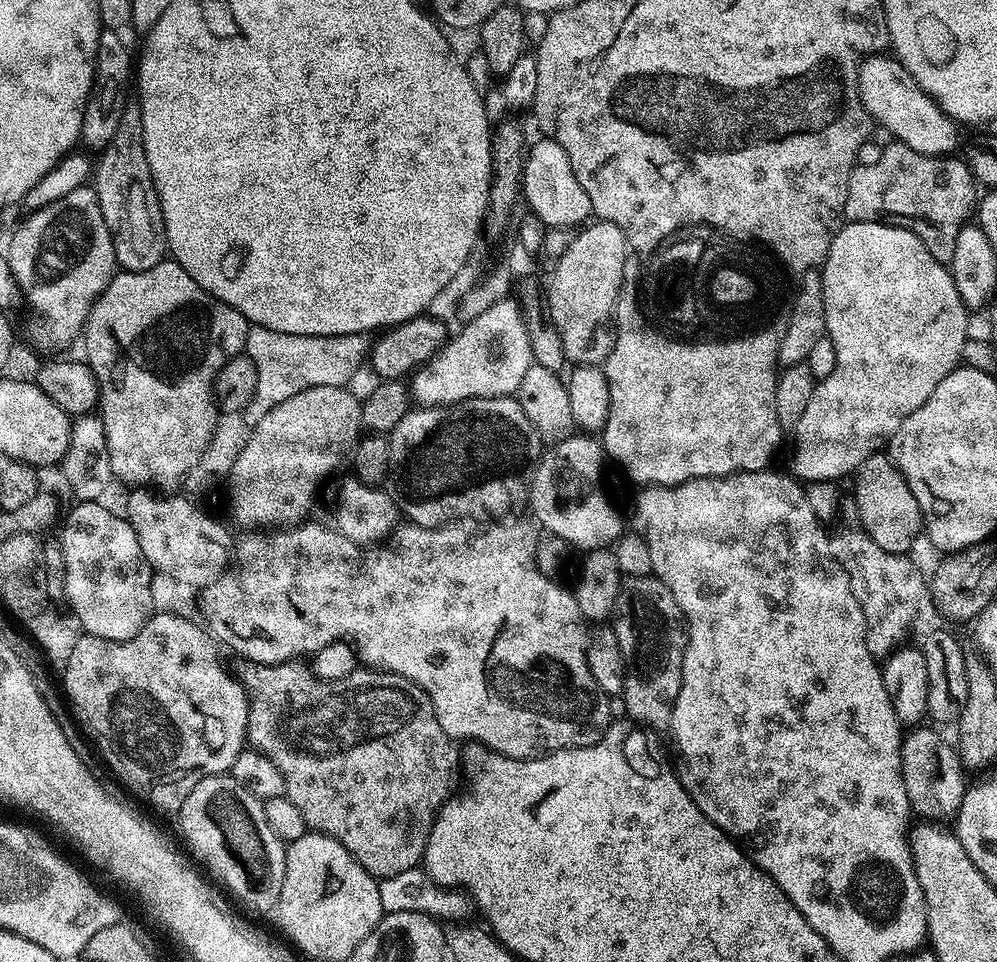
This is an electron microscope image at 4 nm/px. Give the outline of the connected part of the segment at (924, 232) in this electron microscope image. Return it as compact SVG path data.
M888 143L883 145L883 152L877 163L871 166L857 164L848 173L843 219L855 222L879 221L883 218L895 228L913 232L939 264L951 265L962 221L968 218L963 216L968 216L971 212L973 215L974 205L978 200L978 184L972 171L963 159L927 156L918 154L918 150L910 150L910 146L905 144Z

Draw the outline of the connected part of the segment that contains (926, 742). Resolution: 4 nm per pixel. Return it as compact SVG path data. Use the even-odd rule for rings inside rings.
M916 726L912 732L903 737L900 745L900 757L902 758L902 782L906 786L908 806L913 813L918 812L919 817L930 822L944 822L955 817L956 811L964 797L966 787L966 769L960 762L955 747L952 748L935 732L937 729Z

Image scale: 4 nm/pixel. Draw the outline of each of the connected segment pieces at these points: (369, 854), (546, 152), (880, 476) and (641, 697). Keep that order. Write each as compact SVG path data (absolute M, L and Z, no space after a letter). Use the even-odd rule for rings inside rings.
M289 662L275 666L256 666L251 669L253 672L246 679L246 688L250 693L250 705L248 709L248 738L247 743L255 748L257 752L266 754L278 770L282 770L284 778L284 791L298 806L302 818L306 818L309 829L314 832L321 832L324 836L334 838L350 850L350 854L361 864L371 876L383 878L402 874L402 870L410 870L417 867L424 859L424 851L430 838L430 830L434 826L436 816L445 800L449 799L452 788L452 771L456 768L456 748L451 736L446 735L442 726L438 726L438 718L434 714L434 706L430 698L417 684L403 680L400 676L394 676L391 672L378 672L375 670L355 670L340 681L325 683L316 677L313 669L304 662ZM370 680L380 680L380 684L388 684L386 690L380 686L372 690L354 690L354 686L370 686Z
M540 138L533 148L531 145L527 149L522 196L526 204L528 200L532 207L529 208L531 215L540 219L548 228L572 230L583 225L592 216L590 198L586 198L586 190L582 190L578 178L574 178L574 170L570 170L570 158L566 158L566 150L562 150L558 142L547 138Z
M877 454L866 458L862 466L855 473L856 480L856 512L860 515L859 527L882 550L899 552L901 554L911 553L912 543L921 539L924 527L924 516L918 506L918 498L914 498L914 490L906 482L906 478L892 463L891 456Z
M655 575L624 576L615 600L614 616L617 620L613 619L610 625L617 635L623 660L622 691L627 715L649 729L667 729L682 686L684 651L688 645L682 610L674 594Z

